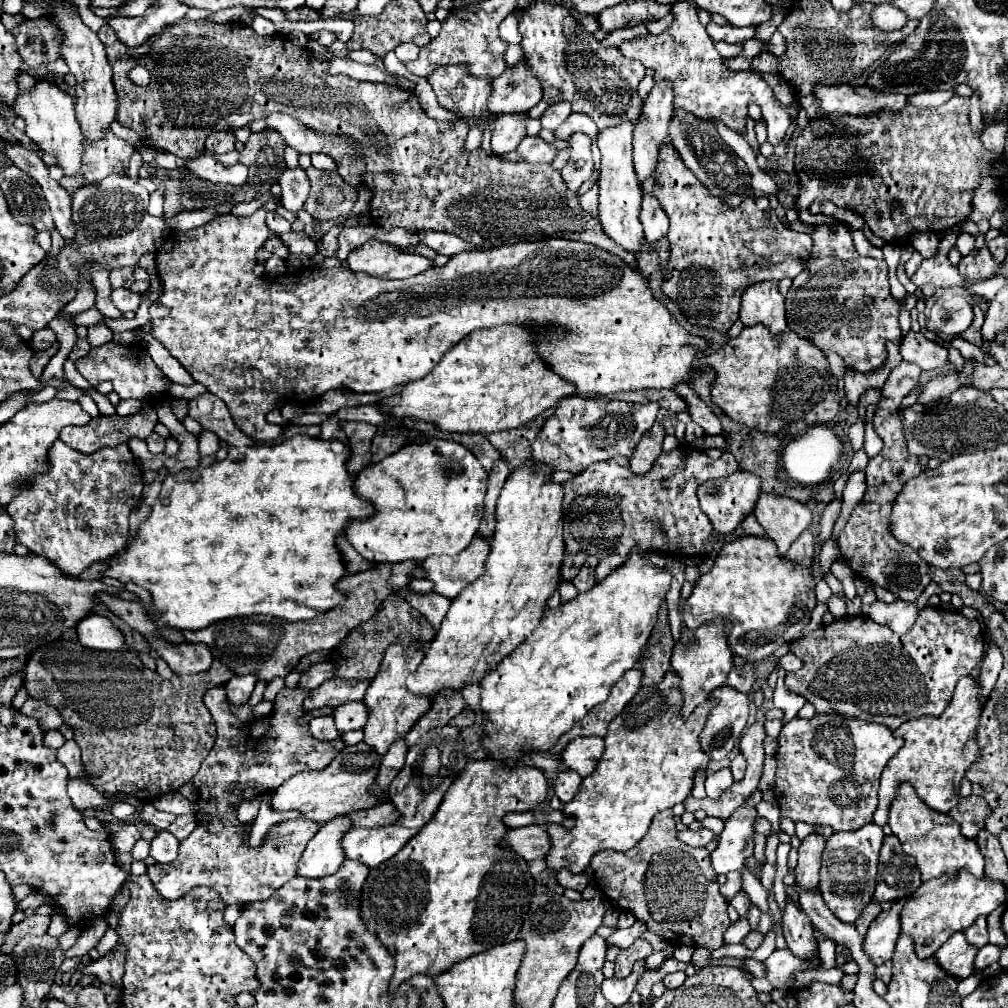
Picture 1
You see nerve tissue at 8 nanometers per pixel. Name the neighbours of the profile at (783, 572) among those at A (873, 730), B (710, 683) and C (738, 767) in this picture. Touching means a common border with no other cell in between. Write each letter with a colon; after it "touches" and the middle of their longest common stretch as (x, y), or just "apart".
A: apart
B: touches (719, 619)
C: apart

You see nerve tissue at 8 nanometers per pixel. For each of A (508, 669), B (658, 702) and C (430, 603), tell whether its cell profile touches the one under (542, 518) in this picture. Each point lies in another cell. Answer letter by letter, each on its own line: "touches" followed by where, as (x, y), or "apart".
A: touches (516, 646)
B: apart
C: touches (444, 616)

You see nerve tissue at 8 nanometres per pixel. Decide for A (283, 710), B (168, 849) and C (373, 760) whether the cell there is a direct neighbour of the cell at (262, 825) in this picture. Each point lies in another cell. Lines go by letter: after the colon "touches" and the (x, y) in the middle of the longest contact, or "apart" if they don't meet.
A: touches (270, 827)
B: apart
C: touches (288, 810)

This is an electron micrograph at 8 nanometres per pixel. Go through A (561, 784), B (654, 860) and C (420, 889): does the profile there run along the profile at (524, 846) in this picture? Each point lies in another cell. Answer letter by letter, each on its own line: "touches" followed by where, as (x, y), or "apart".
A: apart
B: apart
C: touches (516, 853)

